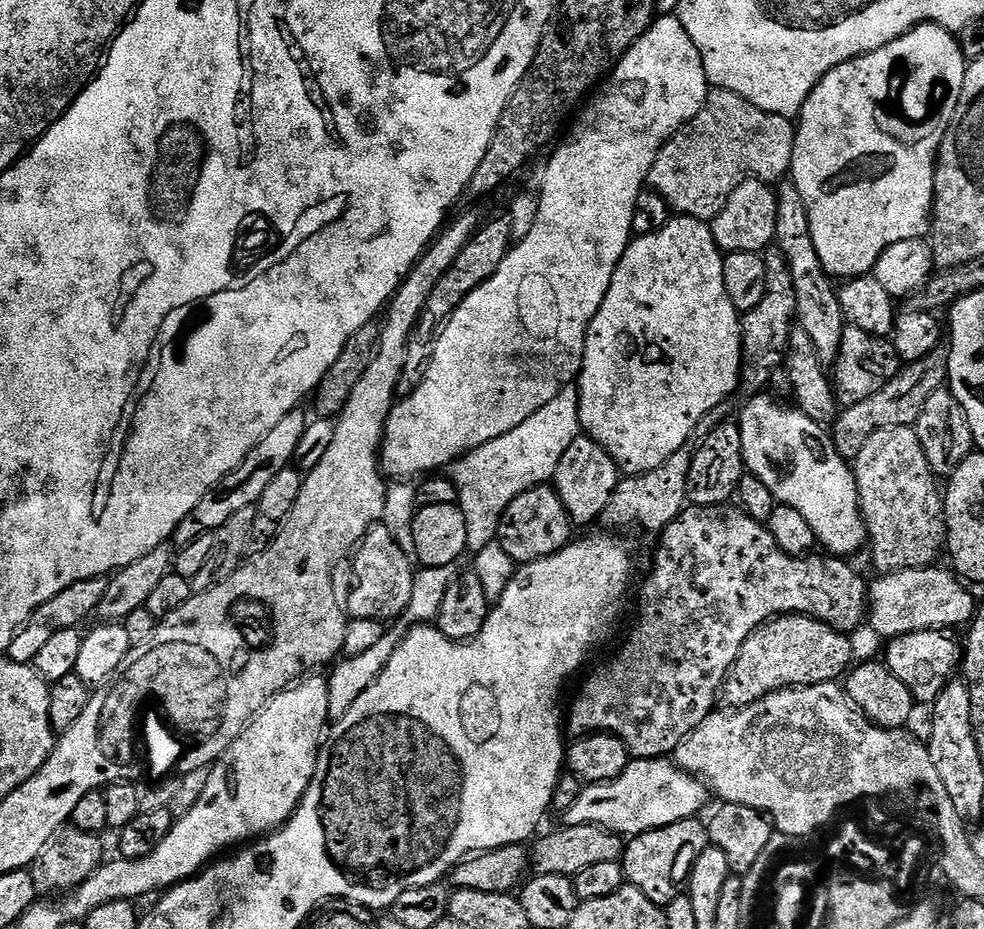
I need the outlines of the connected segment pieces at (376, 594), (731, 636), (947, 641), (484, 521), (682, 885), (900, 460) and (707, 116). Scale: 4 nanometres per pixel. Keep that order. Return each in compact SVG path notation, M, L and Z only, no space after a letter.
M378 523L364 535L356 556L356 581L352 584L352 593L346 596L346 612L353 620L378 620L395 622L410 606L410 593L414 591L416 572L414 565L407 560L397 542L394 542L386 527Z
M717 506L714 508L689 507L681 512L668 528L659 533L660 545L656 548L656 557L652 560L652 569L648 572L648 577L644 580L644 585L640 588L640 601L636 604L636 625L628 632L628 637L624 640L624 645L616 652L613 660L608 660L605 664L600 664L584 680L584 685L580 688L580 697L572 704L572 709L566 712L566 728L573 733L573 737L591 736L593 732L609 732L612 736L617 736L628 748L629 757L638 760L659 760L675 753L676 747L685 740L698 726L702 726L705 718L717 707L718 697L721 695L724 679L734 666L746 638L754 634L762 625L770 620L775 620L777 616L809 616L811 620L820 620L824 624L829 624L832 628L837 628L845 634L852 634L852 631L866 620L868 610L868 590L869 585L864 584L860 576L851 568L847 559L831 554L809 554L807 556L791 556L778 546L774 534L769 530L767 523L750 518L739 507Z
M935 628L934 630L918 630L905 636L893 636L887 641L888 668L910 690L913 701L917 705L930 706L942 694L949 680L957 675L958 665L962 660L962 648L956 645L955 635Z
M568 385L510 433L473 448L452 462L450 478L455 482L458 507L466 519L469 553L475 554L496 540L501 516L514 498L555 477L562 454L581 432L580 393Z
M696 818L631 837L625 843L622 857L625 881L642 890L650 902L666 906L685 891L688 875L694 870L694 862L698 862L698 854L709 847L707 827Z
M890 426L878 430L874 434L870 434L870 438L862 446L862 450L858 454L858 458L854 461L854 471L856 473L856 485L858 486L858 498L860 499L860 513L864 519L864 525L868 531L867 547L872 547L872 564L880 574L889 572L901 572L907 568L931 568L937 563L936 560L946 548L946 525L944 522L944 502L942 499L942 488L938 483L938 477L932 471L930 462L926 462L926 454L922 454L922 442L918 442L918 434L915 427L907 428L906 426Z
M718 88L709 91L702 110L698 110L692 123L684 125L662 146L648 175L648 184L651 191L666 198L673 213L711 222L716 219L722 206L726 206L730 194L741 180L751 178L779 182L791 173L795 137L796 124L789 117L758 110L758 106L746 102L746 98L738 98L738 94L725 88Z

